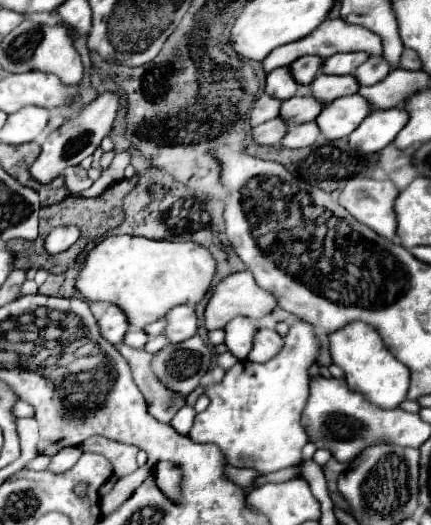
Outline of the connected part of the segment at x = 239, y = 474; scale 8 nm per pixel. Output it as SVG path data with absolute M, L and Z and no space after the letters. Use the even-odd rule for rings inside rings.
M229 467L229 469L227 469L227 477L229 477L235 485L239 485L239 487L243 487L243 489L251 489L251 483L253 483L253 479L255 479L257 475L259 475L257 471L249 471L249 469L235 469L235 467Z

